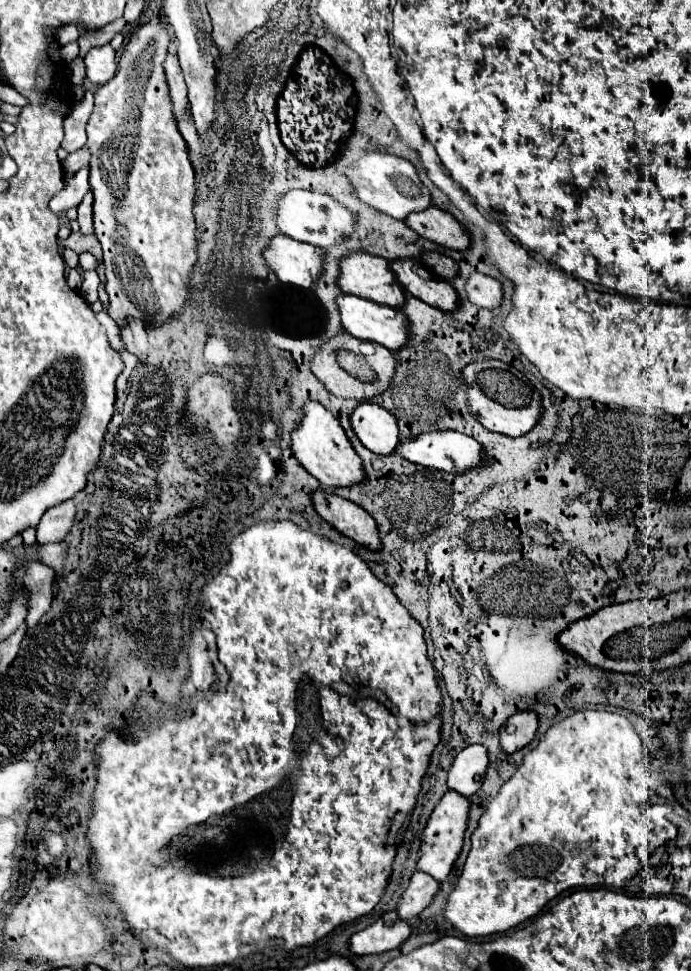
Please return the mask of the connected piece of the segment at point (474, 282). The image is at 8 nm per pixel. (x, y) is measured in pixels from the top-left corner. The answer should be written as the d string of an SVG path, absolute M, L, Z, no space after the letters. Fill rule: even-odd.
M472 274L466 284L466 292L468 300L480 308L494 310L502 304L502 282L492 276Z

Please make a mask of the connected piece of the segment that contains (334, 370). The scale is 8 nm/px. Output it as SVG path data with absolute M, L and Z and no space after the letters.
M348 332L328 340L324 344L324 350L318 350L316 358L312 360L312 372L322 380L322 384L328 388L328 392L332 392L334 396L366 402L366 400L380 396L390 386L392 376L378 376L376 382L364 384L364 382L352 378L344 368L340 368L340 364L336 362L336 352L340 348L346 348L348 352L360 354L360 344L362 344L362 340L352 338Z

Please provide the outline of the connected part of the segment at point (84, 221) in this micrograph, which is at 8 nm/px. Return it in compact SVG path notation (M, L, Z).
M88 190L88 194L84 196L84 200L78 206L78 224L80 224L80 232L82 234L92 234L92 190Z

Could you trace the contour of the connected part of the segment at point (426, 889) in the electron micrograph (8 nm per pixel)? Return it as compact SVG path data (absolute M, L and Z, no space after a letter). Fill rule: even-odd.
M416 872L410 880L410 886L406 888L400 904L398 904L398 914L402 920L412 920L416 918L436 896L440 884L430 878L426 872Z

